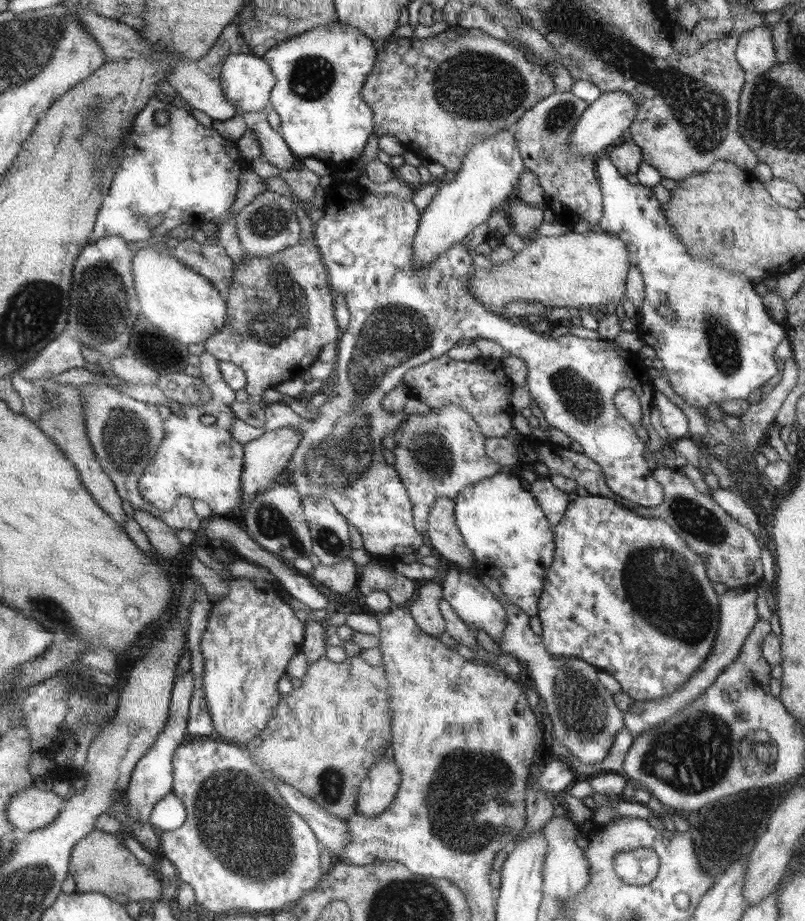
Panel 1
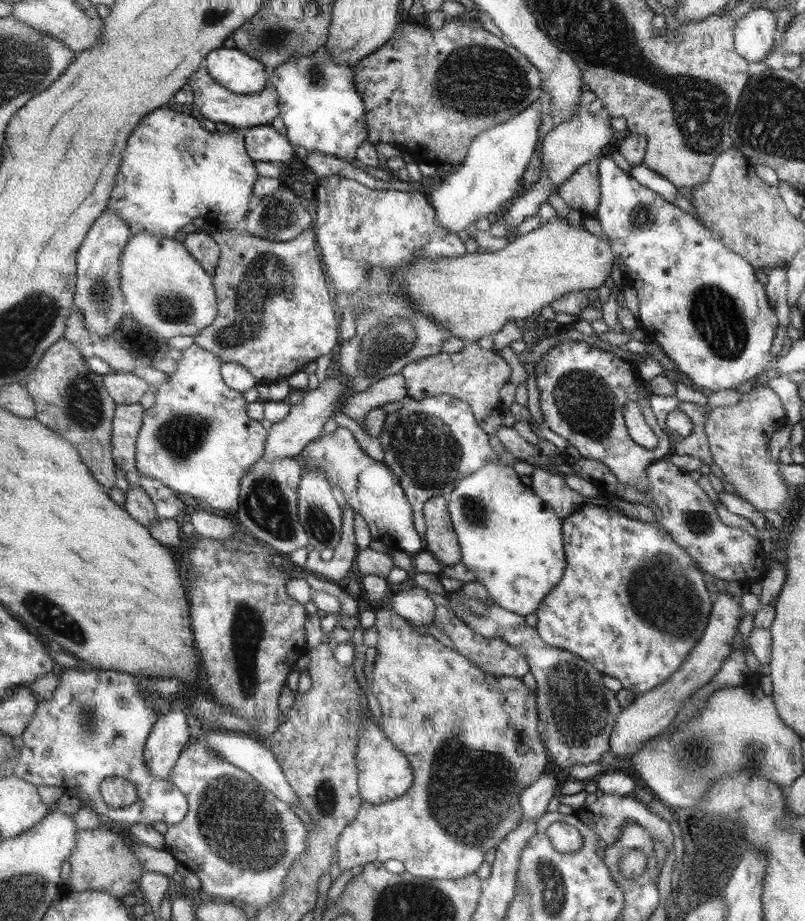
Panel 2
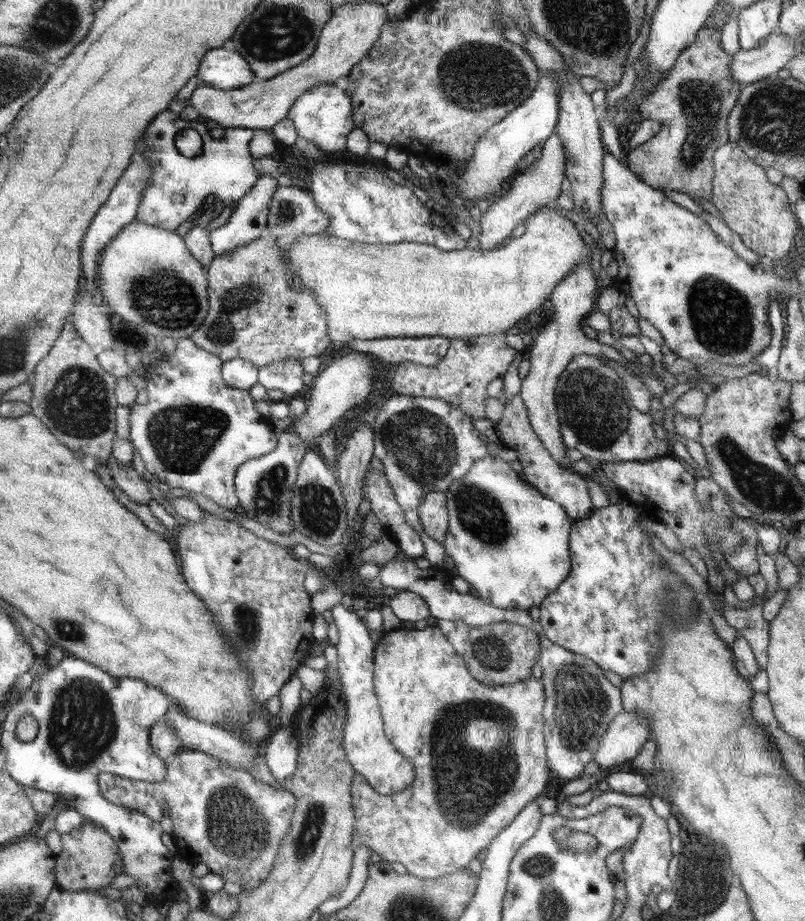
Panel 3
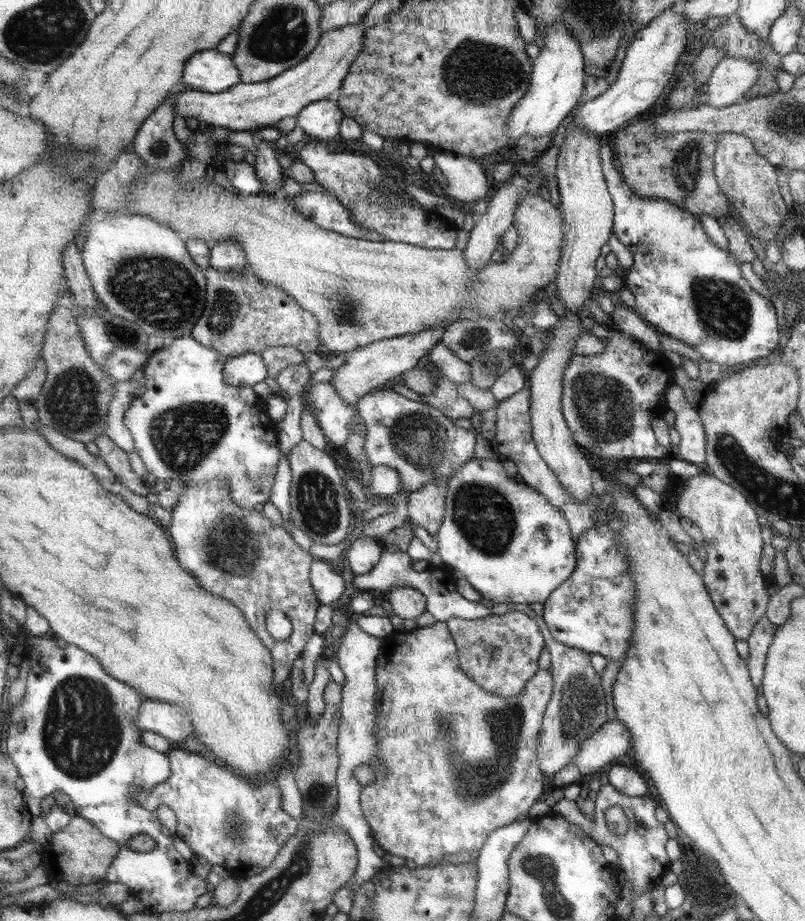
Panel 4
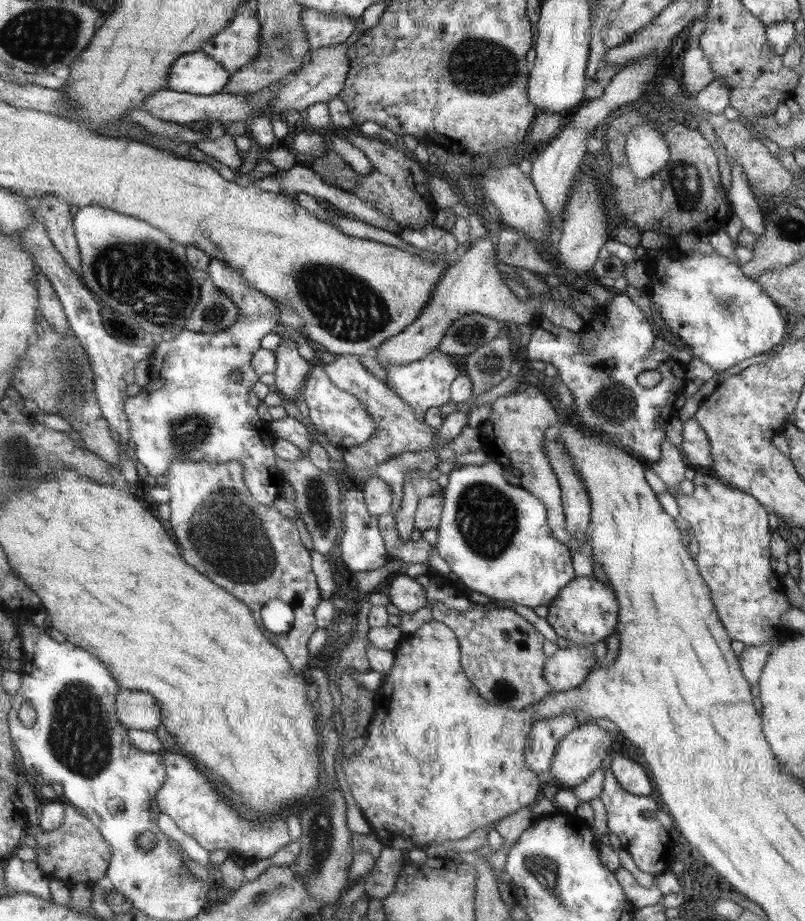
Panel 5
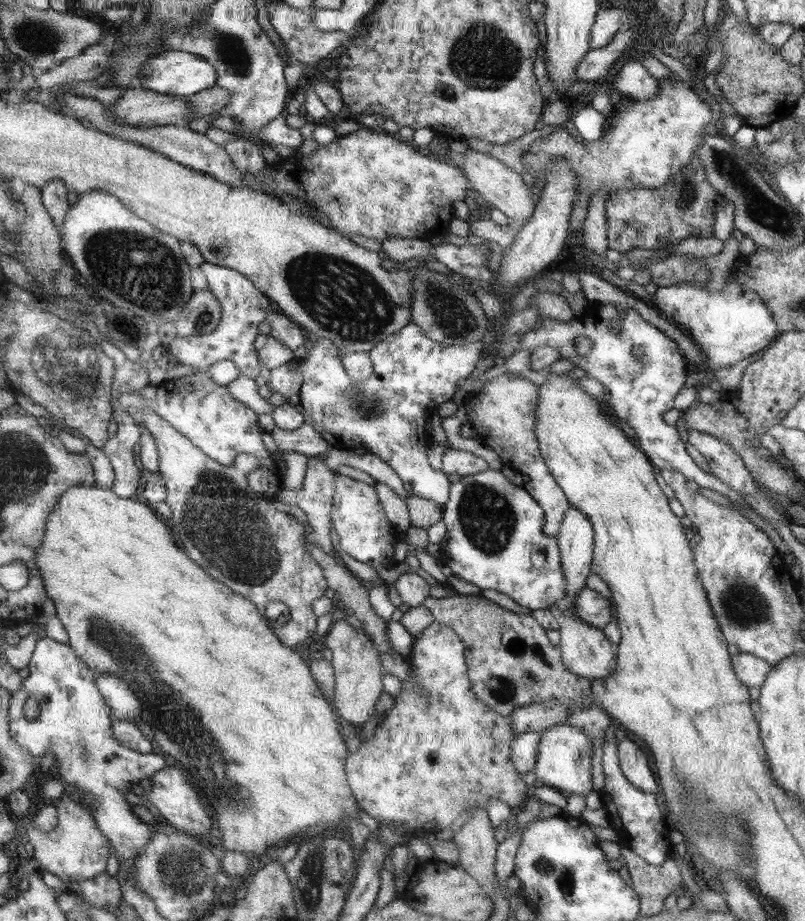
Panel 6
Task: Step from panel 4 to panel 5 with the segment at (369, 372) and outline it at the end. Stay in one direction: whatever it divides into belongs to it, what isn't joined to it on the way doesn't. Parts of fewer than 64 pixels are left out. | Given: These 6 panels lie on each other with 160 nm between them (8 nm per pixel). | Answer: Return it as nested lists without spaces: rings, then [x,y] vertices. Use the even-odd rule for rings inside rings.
[[[487,234],[487,237],[481,237],[471,243],[470,249],[461,253],[460,260],[448,266],[418,320],[407,326],[403,333],[390,337],[376,349],[376,362],[386,369],[389,364],[410,364],[427,357],[434,349],[439,348],[452,322],[468,313],[482,313],[503,323],[530,324],[542,303],[541,298],[528,298],[524,302],[524,299],[514,295],[500,277],[501,272],[496,268],[496,259],[497,252],[492,235]]]

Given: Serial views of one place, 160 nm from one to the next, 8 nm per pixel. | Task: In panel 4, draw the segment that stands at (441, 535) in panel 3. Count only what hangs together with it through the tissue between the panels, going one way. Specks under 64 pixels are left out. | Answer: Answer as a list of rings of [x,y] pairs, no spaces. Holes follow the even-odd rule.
[[[429,483],[408,498],[408,519],[431,535],[438,535],[446,517],[448,484]]]

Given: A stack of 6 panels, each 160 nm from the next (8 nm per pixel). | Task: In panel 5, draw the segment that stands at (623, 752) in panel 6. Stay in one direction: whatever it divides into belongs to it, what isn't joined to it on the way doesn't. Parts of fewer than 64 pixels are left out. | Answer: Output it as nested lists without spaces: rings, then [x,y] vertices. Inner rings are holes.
[[[614,754],[612,758],[612,770],[619,785],[636,796],[652,796],[650,792],[654,790],[650,777],[646,774],[646,770],[640,766],[640,763],[632,759],[630,755]]]

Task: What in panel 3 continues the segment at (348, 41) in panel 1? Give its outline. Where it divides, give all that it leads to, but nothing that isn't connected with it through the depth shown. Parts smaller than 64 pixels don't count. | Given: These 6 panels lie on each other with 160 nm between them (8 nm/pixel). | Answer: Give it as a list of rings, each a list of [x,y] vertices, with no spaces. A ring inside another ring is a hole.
[[[322,83],[299,96],[287,116],[294,123],[297,136],[312,142],[328,154],[347,148],[347,137],[355,130],[354,103],[344,84]]]

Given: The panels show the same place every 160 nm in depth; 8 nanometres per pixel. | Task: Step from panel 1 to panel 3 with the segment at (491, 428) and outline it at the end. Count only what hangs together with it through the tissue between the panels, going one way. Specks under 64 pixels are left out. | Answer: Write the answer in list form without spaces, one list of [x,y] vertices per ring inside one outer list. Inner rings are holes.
[[[483,334],[473,338],[454,338],[444,358],[436,368],[424,367],[411,362],[399,362],[392,379],[392,388],[399,395],[439,398],[467,411],[475,420],[486,419],[486,399],[488,384],[502,377],[511,362],[520,353],[502,339],[506,334]]]

